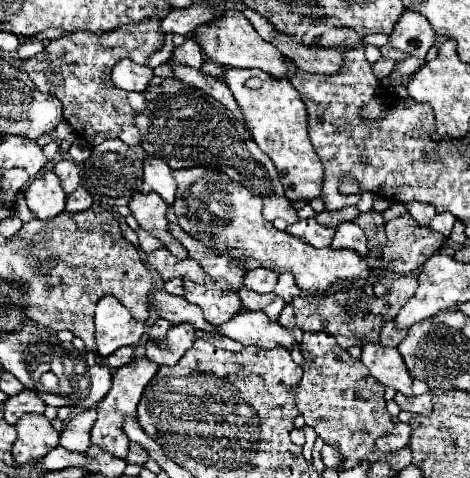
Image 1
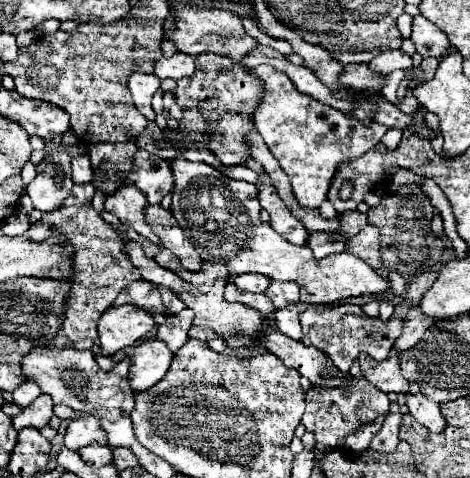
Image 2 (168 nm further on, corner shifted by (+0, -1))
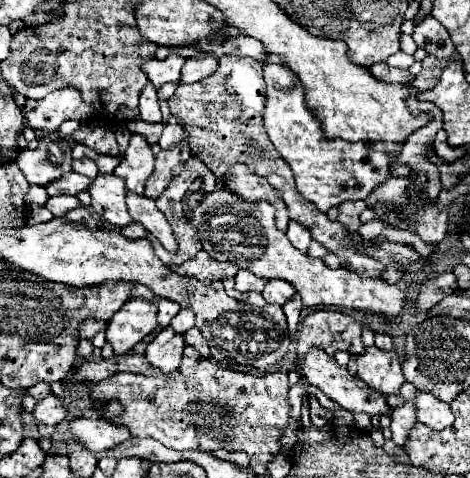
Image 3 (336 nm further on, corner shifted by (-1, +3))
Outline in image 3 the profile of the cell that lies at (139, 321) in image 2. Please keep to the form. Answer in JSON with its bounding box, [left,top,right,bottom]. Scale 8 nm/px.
[107,297,157,355]

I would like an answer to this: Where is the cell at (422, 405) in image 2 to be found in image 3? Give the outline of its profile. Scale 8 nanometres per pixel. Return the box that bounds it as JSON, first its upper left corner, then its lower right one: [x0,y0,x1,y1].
[415,391,453,431]

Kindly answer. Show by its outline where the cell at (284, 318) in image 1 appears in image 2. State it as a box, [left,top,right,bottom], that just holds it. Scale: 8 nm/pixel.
[274,305,302,339]

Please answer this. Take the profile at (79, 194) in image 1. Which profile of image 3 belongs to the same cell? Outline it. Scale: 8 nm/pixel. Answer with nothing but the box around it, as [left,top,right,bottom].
[45,173,91,197]

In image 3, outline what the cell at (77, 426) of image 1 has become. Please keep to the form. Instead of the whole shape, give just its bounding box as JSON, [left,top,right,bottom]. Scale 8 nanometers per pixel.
[69,419,129,453]

